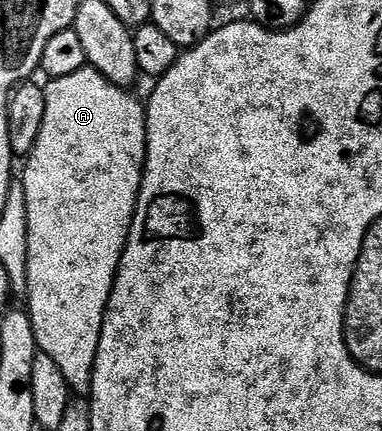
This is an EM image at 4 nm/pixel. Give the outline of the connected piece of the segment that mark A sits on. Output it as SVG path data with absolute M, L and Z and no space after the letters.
M85 66L77 73L69 73L69 77L52 79L46 84L45 121L41 125L41 133L37 137L37 145L27 156L27 163L21 180L25 191L25 209L28 217L28 253L27 253L27 288L25 292L25 310L31 317L35 346L40 352L48 354L63 374L70 390L75 393L90 392L93 381L93 365L97 357L97 345L103 328L103 314L107 311L107 302L115 284L115 274L119 271L119 262L131 232L131 222L135 216L135 206L139 200L139 186L143 180L143 164L147 161L147 117L142 102L138 103L130 94L130 90L113 85L104 79L99 71Z

